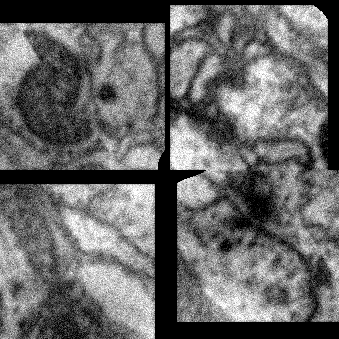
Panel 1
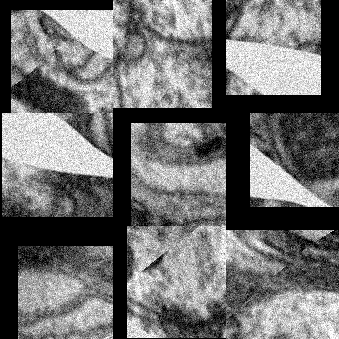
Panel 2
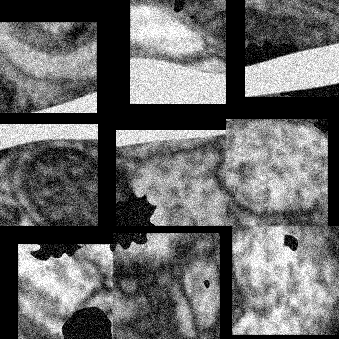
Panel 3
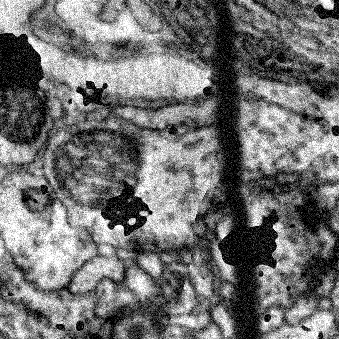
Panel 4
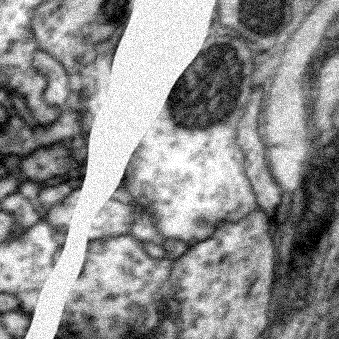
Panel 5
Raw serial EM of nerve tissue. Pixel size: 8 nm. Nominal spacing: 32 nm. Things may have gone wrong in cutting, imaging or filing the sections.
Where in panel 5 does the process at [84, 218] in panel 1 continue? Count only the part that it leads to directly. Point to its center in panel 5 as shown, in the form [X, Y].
[266, 193]

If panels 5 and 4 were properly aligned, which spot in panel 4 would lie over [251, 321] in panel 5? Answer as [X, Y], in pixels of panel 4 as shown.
[301, 98]

